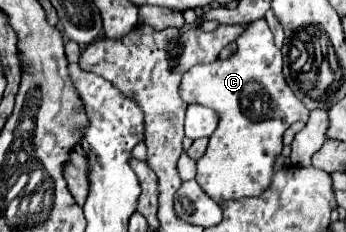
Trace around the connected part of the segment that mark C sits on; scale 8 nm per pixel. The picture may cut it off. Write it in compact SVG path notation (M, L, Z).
M258 19L246 27L246 31L236 39L236 53L230 59L220 60L211 64L192 67L184 73L180 83L180 97L186 103L200 103L218 113L218 127L210 137L206 153L198 159L196 181L200 187L216 201L240 199L240 197L256 197L268 185L274 173L274 159L282 151L282 135L294 121L308 121L308 109L302 101L290 91L284 73L282 73L282 53L274 45L272 31L268 29L266 19Z

